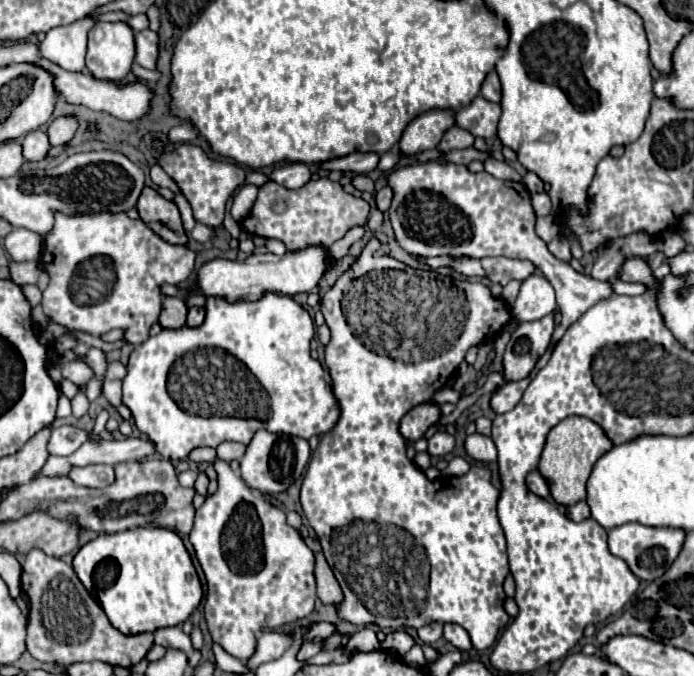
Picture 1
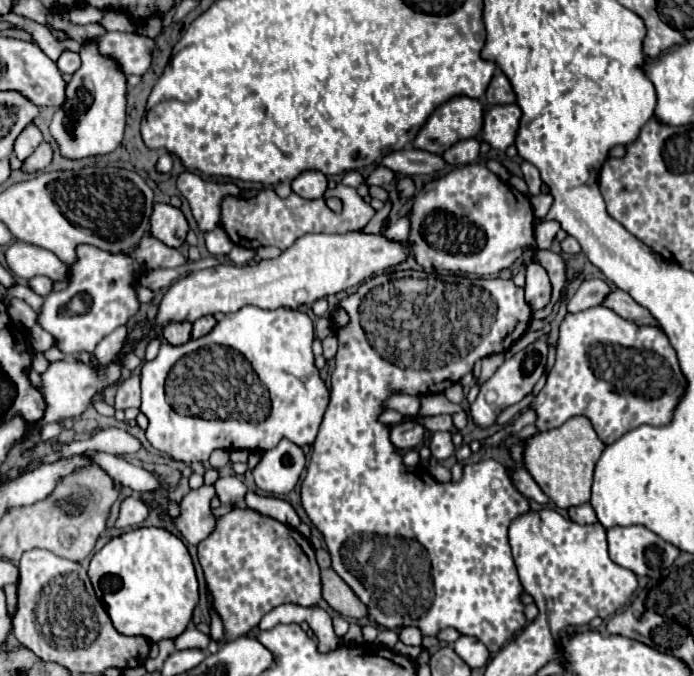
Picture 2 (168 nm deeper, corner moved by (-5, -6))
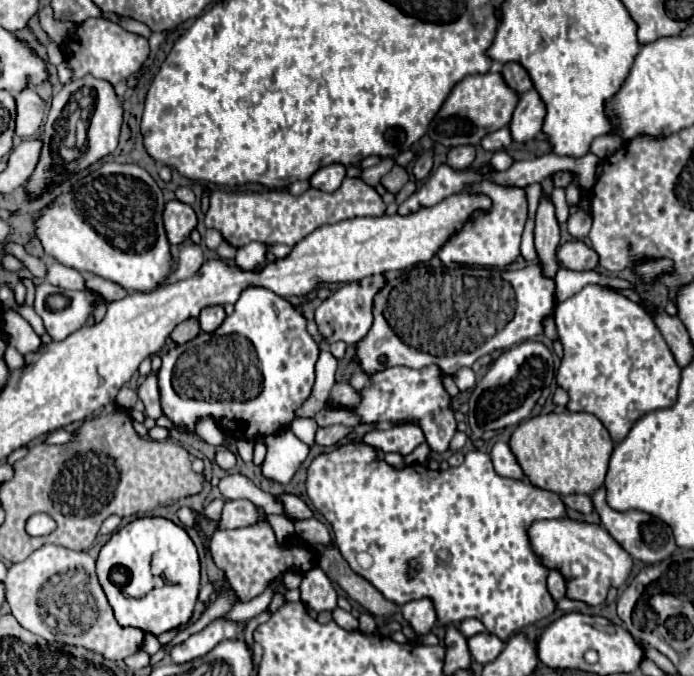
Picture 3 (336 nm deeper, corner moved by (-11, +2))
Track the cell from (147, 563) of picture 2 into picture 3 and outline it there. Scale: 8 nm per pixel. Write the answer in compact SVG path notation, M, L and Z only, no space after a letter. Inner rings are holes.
M137 518L111 536L97 558L97 576L107 594L107 600L121 626L135 626L149 634L163 634L167 630L185 626L199 594L199 556L189 534L167 518Z

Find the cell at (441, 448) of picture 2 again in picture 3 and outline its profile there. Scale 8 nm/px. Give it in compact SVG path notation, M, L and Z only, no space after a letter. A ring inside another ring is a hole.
M395 366L379 374L373 374L371 380L373 386L361 390L361 406L357 408L361 422L391 420L395 424L401 424L415 420L423 428L427 444L431 446L433 452L449 450L449 442L455 434L455 416L449 410L449 394L441 384L441 372L437 366L427 366L421 370Z

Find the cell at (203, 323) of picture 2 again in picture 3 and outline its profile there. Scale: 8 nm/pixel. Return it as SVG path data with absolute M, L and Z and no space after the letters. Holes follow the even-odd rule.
M209 306L209 308L203 308L201 310L201 316L199 316L199 324L201 324L201 330L203 332L215 332L221 322L225 320L225 310L223 306Z

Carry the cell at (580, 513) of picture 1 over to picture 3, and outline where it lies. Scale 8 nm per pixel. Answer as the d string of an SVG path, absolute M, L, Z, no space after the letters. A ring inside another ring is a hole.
M571 494L571 496L565 496L563 498L565 506L577 510L577 512L583 512L583 514L591 514L595 508L593 508L593 502L591 502L591 496L583 496L583 494Z

